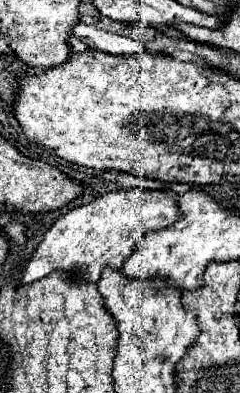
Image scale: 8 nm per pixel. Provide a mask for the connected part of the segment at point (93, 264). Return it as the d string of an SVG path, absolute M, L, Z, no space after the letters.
M130 189L106 193L88 205L76 207L62 215L42 237L30 261L22 269L20 283L34 283L56 269L80 273L86 283L98 283L106 267L122 269L124 259L132 253L134 245L148 233L162 229L178 219L178 205L174 193L152 189Z

